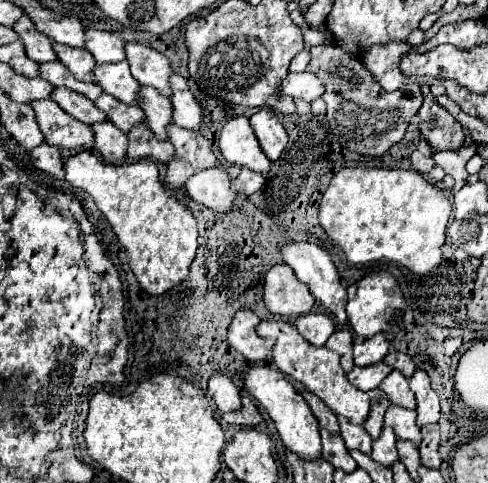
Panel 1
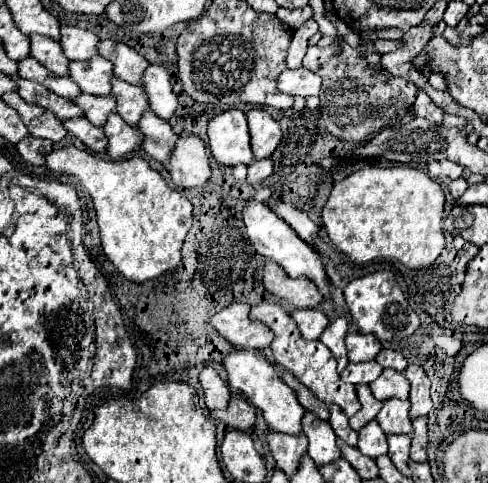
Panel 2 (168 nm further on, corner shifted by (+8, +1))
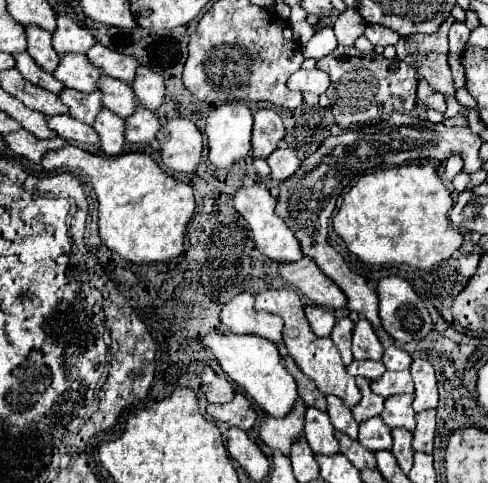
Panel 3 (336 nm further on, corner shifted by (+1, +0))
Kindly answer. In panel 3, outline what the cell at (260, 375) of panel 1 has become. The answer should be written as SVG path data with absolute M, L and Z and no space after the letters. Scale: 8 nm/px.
M209 333L205 337L201 337L201 341L205 343L205 347L209 347L213 351L213 355L217 357L221 369L239 385L245 389L245 393L271 417L283 419L287 417L297 399L297 385L295 379L287 373L283 359L275 347L275 343L257 337L257 335L235 335L235 333Z

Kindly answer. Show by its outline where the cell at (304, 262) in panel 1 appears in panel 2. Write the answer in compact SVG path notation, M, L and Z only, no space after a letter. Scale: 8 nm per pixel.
M248 200L248 202L244 204L244 208L242 208L242 220L244 220L244 224L246 224L248 238L250 238L250 242L254 244L254 248L256 248L258 254L262 254L264 258L274 260L276 264L280 264L292 278L306 276L306 278L314 280L314 284L320 288L322 296L324 296L324 298L330 298L328 280L326 280L326 270L324 270L324 264L320 262L316 250L310 248L304 240L300 240L298 234L296 234L282 218L278 218L266 204L256 202L256 200Z

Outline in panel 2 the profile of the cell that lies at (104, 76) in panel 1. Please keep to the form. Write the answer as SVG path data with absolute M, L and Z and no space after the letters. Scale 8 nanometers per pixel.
M94 56L86 62L70 62L68 76L80 86L84 94L96 94L96 96L110 94L112 64L102 56Z

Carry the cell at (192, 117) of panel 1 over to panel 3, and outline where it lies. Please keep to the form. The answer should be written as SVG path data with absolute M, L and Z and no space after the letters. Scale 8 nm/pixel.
M139 67L137 77L135 77L135 81L133 81L131 87L133 87L135 97L139 99L139 103L143 107L147 107L149 111L157 111L163 105L165 81L155 71L151 71L147 67Z

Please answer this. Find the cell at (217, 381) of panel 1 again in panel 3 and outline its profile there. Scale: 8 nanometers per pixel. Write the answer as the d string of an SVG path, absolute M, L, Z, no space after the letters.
M205 367L203 369L203 391L205 391L205 397L209 403L219 403L219 405L225 405L229 403L233 397L235 397L235 391L233 391L233 385L219 377L211 367Z

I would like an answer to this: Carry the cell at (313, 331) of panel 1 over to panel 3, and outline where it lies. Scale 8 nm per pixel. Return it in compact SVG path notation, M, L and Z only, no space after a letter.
M307 305L305 315L307 315L307 321L317 337L329 337L331 329L335 325L335 317L331 311L317 307L317 305Z

